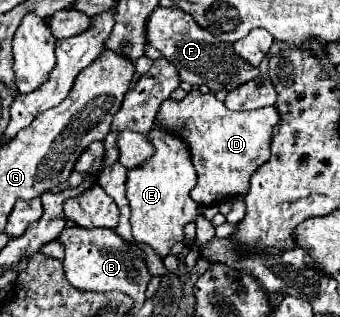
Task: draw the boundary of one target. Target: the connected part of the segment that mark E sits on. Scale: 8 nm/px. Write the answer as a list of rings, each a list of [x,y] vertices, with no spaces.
[[[153,127],[149,131],[149,139],[155,145],[155,155],[143,167],[131,169],[127,173],[127,199],[131,203],[131,233],[133,233],[133,239],[137,243],[149,245],[159,257],[167,257],[171,247],[177,241],[183,241],[183,227],[187,223],[195,221],[197,215],[201,215],[201,207],[189,197],[189,191],[197,183],[197,175],[195,175],[195,169],[191,165],[187,145],[183,141],[179,141],[175,135],[171,135],[167,131],[161,131],[157,127]]]

